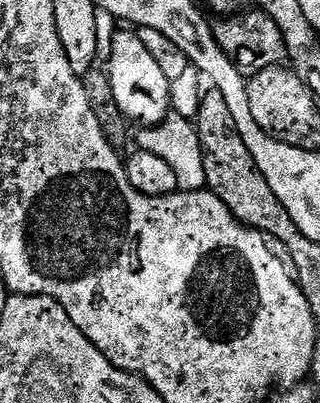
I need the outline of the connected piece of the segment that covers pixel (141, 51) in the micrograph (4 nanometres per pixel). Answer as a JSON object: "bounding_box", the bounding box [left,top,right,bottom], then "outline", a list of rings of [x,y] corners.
{"bounding_box":[109,28,172,128],"outline":[[[127,28],[120,29],[116,33],[109,65],[111,65],[111,94],[125,117],[140,122],[139,126],[143,128],[158,126],[166,120],[172,113],[172,83],[165,76],[165,72],[161,72],[157,60],[153,60],[149,48],[141,44],[138,33]]]}

